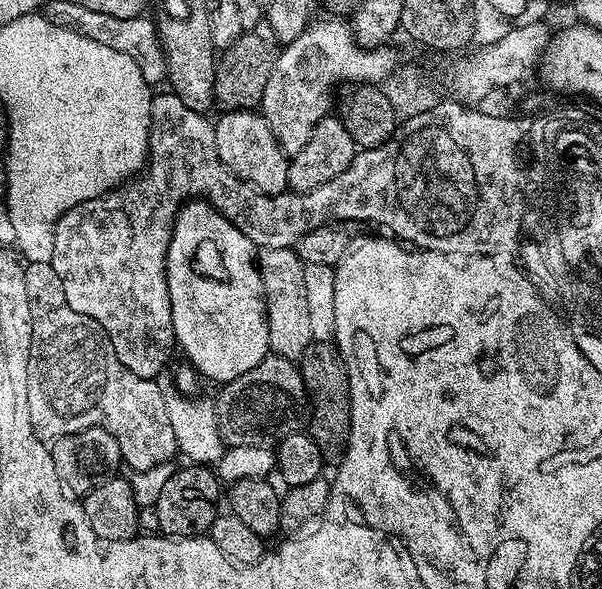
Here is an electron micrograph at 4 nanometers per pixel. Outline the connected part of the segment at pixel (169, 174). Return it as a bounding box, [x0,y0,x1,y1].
[52,92,517,379]

